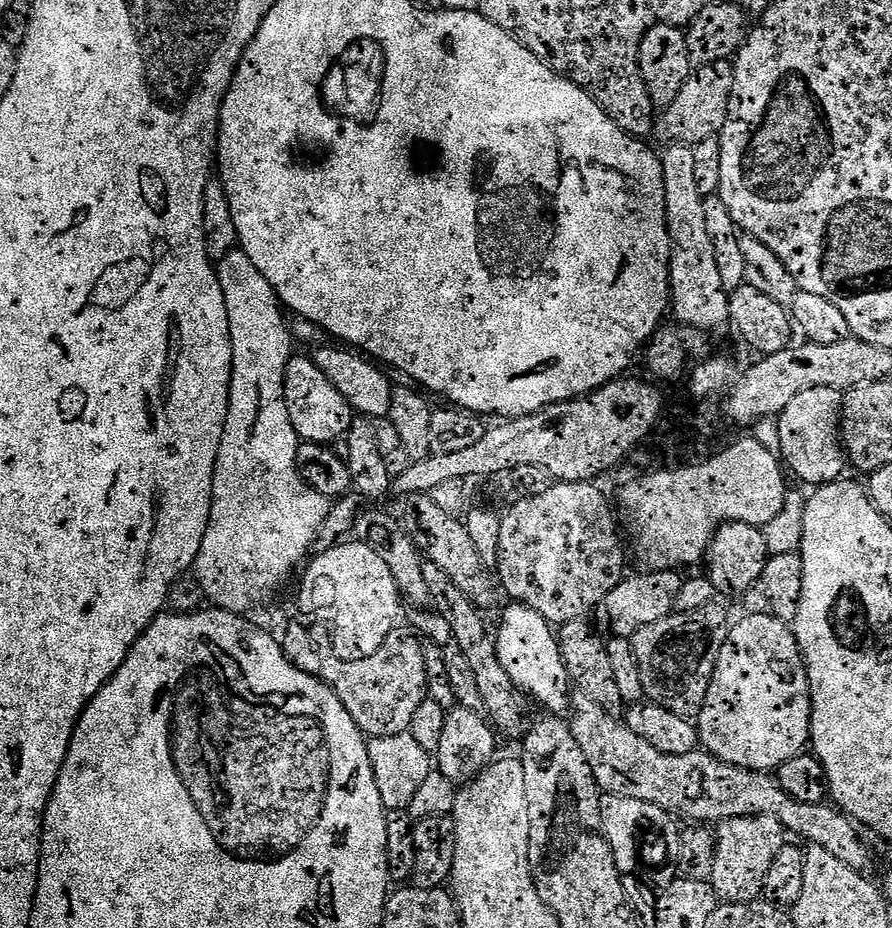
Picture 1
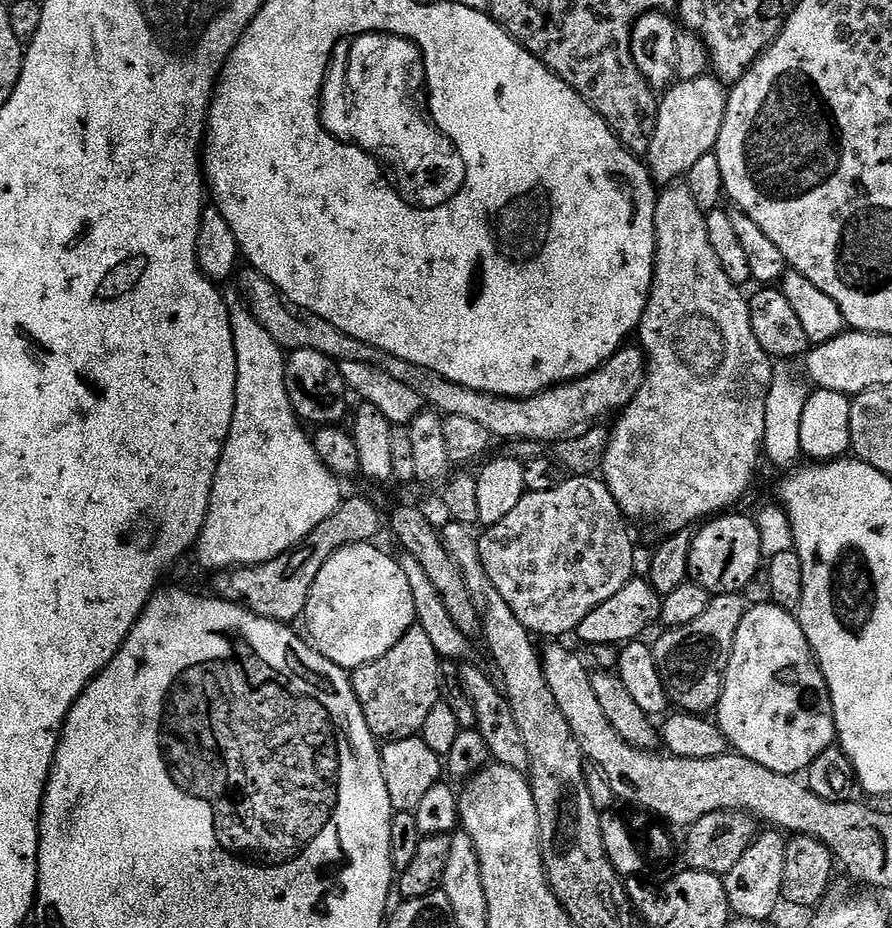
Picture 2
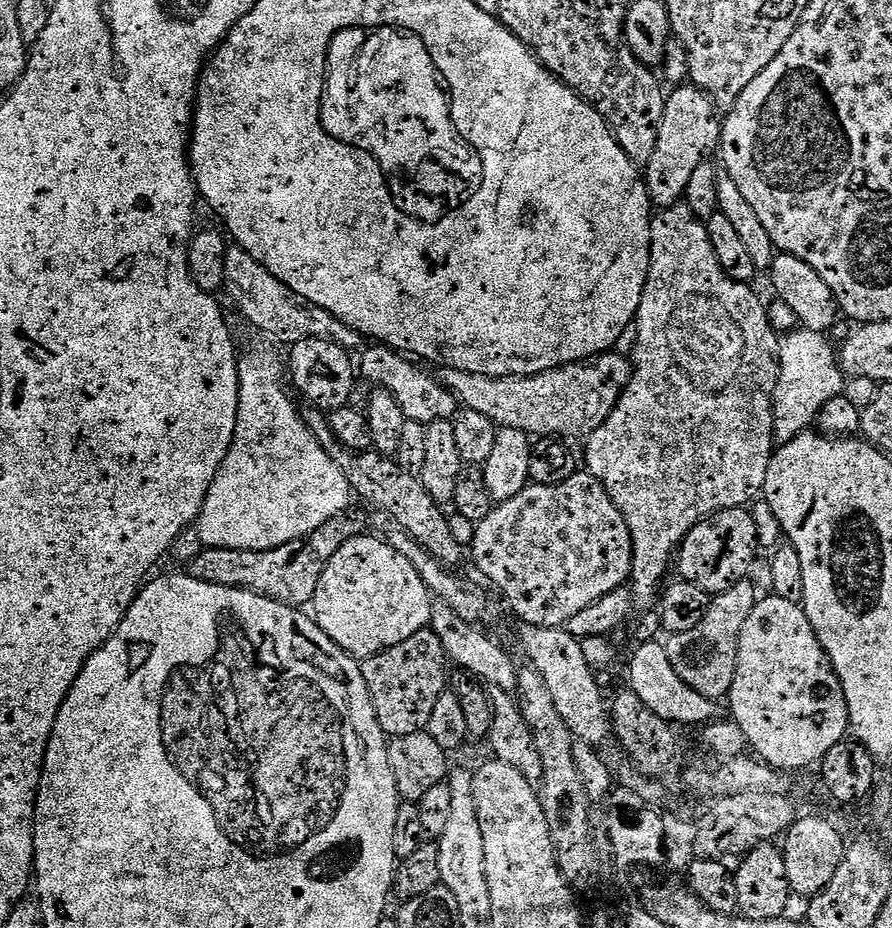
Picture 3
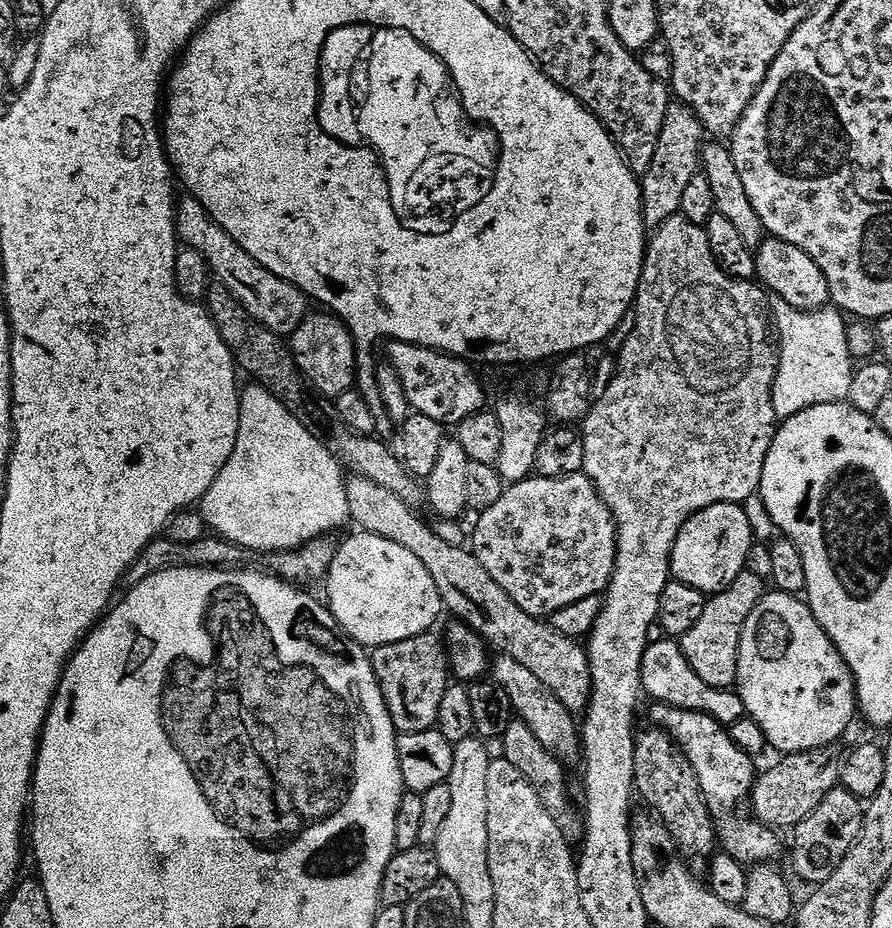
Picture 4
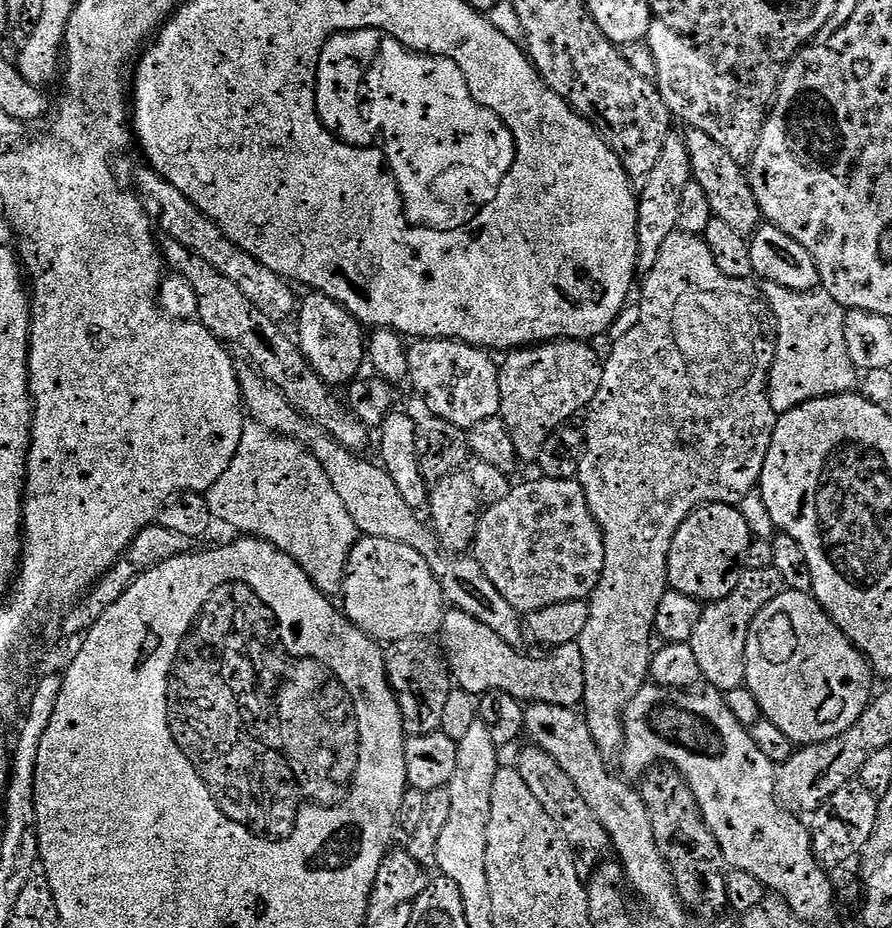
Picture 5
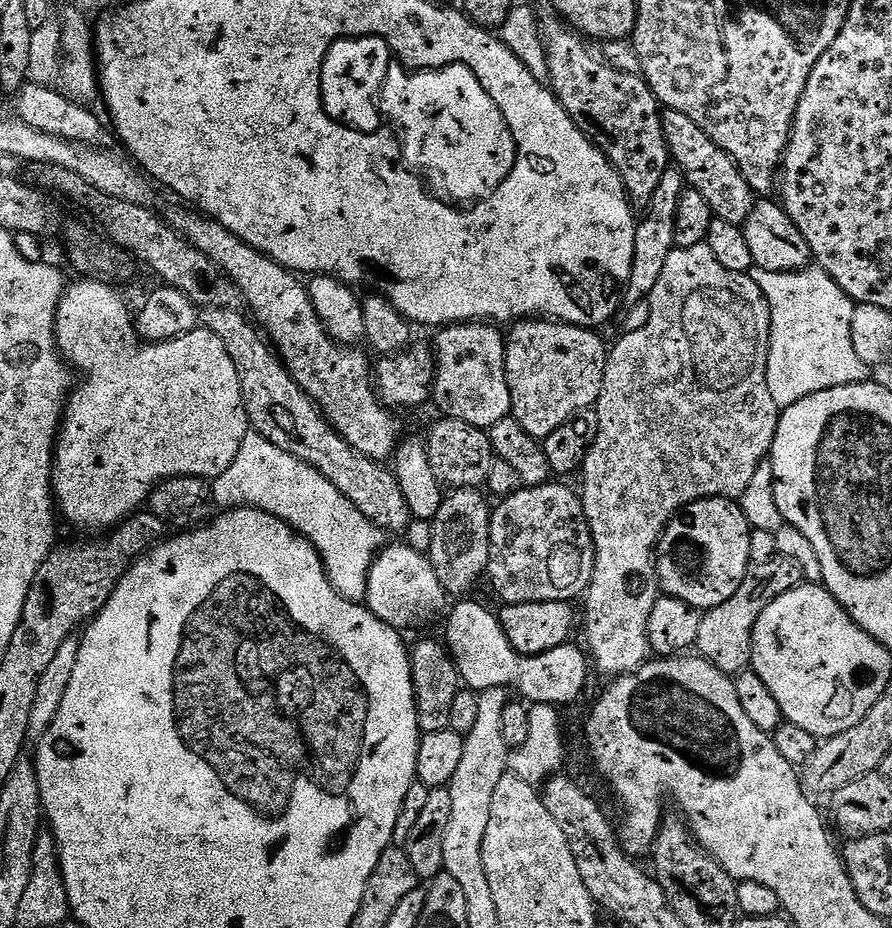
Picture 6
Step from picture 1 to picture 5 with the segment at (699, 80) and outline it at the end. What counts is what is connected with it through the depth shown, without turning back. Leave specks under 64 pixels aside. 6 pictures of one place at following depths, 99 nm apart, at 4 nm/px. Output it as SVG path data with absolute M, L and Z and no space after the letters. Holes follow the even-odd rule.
M670 134L663 143L661 157L652 164L651 172L641 183L638 192L638 255L637 267L642 270L650 269L657 261L658 253L666 242L669 234L677 231L680 202L686 185L692 180L689 151L686 150L681 135Z

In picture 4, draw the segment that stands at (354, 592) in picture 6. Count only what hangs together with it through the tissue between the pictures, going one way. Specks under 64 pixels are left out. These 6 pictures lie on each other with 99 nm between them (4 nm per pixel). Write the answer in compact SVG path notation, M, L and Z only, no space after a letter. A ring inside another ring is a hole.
M254 382L249 383L249 385L249 388L245 387L240 393L240 425L238 426L238 438L234 446L234 454L230 454L226 466L218 474L218 478L214 478L214 486L210 486L210 490L206 490L206 494L200 499L198 505L200 517L211 531L212 528L216 531L213 533L219 539L226 540L229 544L236 544L249 553L289 552L295 548L303 548L304 545L327 537L329 534L336 534L332 532L338 531L344 523L347 525L350 520L348 499L346 498L345 469L341 468L339 462L330 454L330 450L326 450L326 446L318 438L314 438L312 431L306 426L302 426L302 422L298 422L298 418L294 418L294 414L290 414L290 410L286 410L283 402L274 398L274 394L270 394L270 390L266 390Z

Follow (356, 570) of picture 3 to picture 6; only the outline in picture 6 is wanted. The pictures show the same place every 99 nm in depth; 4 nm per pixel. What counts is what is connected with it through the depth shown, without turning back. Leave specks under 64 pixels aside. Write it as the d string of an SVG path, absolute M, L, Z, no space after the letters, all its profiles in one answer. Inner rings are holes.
M402 543L387 545L376 556L368 572L366 606L379 620L392 628L416 628L434 621L445 613L448 593L440 584L427 555L420 553L411 545Z

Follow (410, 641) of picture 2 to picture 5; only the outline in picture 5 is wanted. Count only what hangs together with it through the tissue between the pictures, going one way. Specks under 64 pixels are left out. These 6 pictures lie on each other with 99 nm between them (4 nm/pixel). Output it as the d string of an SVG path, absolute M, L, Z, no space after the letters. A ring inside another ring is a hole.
M427 637L401 639L387 645L384 654L388 683L399 702L405 735L421 736L439 731L443 709L454 687L439 645Z

